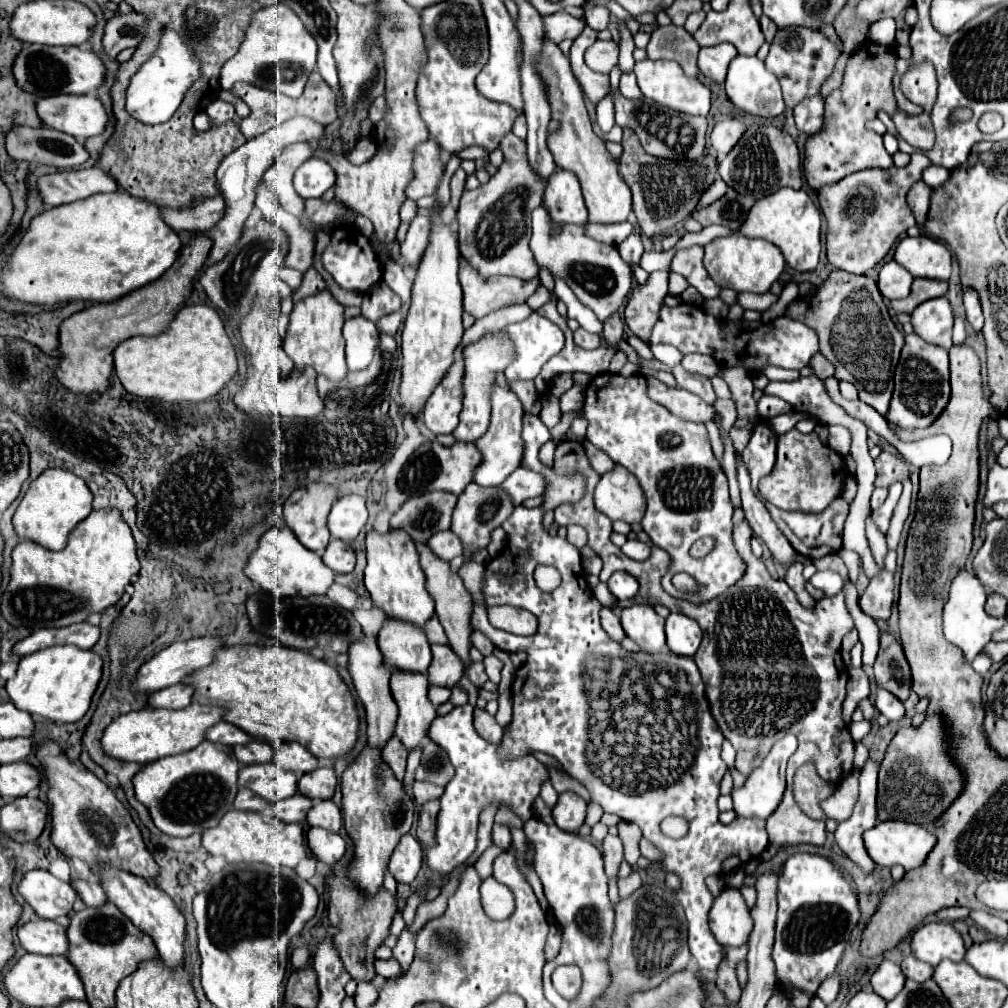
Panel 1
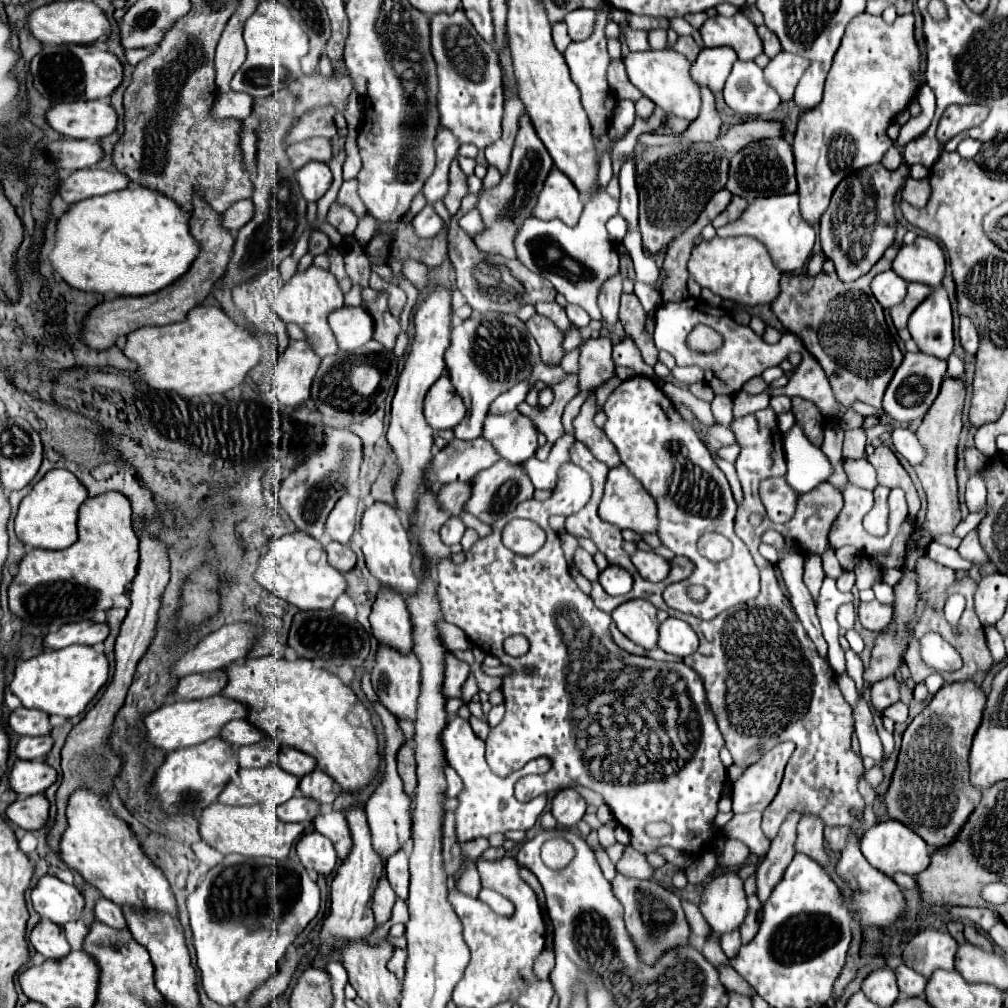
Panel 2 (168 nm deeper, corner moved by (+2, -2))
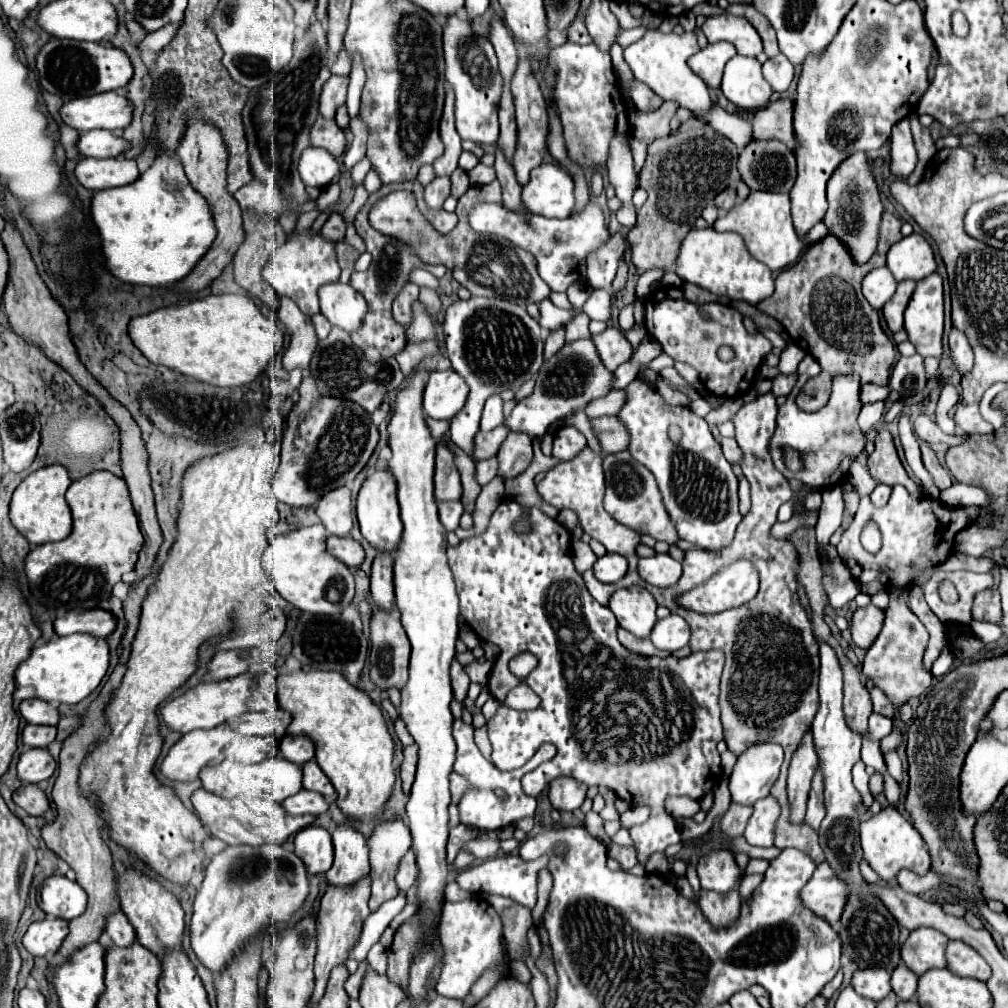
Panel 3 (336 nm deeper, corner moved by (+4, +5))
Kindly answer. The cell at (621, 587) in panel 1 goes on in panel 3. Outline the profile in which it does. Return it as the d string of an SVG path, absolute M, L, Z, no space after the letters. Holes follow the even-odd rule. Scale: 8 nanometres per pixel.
M606 553L604 557L600 557L594 563L594 575L602 581L602 583L616 583L626 575L626 561L622 555L618 553Z

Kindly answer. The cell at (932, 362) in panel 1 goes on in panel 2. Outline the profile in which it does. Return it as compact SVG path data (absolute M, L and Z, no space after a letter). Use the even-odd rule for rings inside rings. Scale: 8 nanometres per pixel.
M906 352L904 362L900 364L900 368L896 370L894 378L890 380L890 384L886 388L882 408L896 422L914 422L916 418L922 418L930 410L932 402L936 400L944 374L946 374L946 360L940 360L940 358L922 354L922 352L916 352L916 354Z

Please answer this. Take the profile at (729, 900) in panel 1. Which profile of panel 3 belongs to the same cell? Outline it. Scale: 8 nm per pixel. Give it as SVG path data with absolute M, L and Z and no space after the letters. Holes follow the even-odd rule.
M712 851L704 855L698 861L696 869L698 869L702 889L718 891L720 895L726 895L728 891L732 891L742 873L730 851Z

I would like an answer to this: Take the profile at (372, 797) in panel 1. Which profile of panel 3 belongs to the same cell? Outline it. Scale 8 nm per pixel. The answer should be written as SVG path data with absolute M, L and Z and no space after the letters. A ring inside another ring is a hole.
M370 875L362 877L358 883L348 885L348 887L336 887L328 885L326 893L320 901L320 911L318 911L318 921L316 921L316 939L318 939L318 951L316 951L316 961L314 961L314 973L316 973L316 989L312 999L318 1001L324 995L328 973L332 967L344 963L348 959L348 949L356 943L356 937L360 937L360 929L364 919L370 915L368 909L368 897L370 897Z

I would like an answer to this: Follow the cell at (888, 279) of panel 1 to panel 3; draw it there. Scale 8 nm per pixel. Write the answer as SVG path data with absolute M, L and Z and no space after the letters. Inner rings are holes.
M878 267L878 269L872 269L864 277L862 293L876 309L882 309L884 303L896 293L896 285L898 285L898 281L888 271L888 267Z

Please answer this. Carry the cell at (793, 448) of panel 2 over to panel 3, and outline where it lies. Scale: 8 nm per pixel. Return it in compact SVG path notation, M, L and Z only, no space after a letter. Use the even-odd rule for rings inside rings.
M806 355L802 359L802 363L798 365L798 381L796 381L792 393L788 395L786 403L778 409L778 419L776 419L778 427L776 427L774 437L770 441L770 453L772 453L774 465L778 467L778 471L782 471L788 479L800 479L809 486L823 489L827 486L838 485L838 482L847 477L850 465L865 449L867 439L865 433L860 431L857 422L862 403L858 399L860 385L858 385L856 375L836 375L836 377L832 377L830 399L820 411L806 413L796 405L796 397L798 397L800 389L804 387L804 383L818 373L820 373L820 367L818 367L816 359L812 355ZM786 447L792 447L792 449L802 453L804 470L792 473L786 467L786 455L784 455Z

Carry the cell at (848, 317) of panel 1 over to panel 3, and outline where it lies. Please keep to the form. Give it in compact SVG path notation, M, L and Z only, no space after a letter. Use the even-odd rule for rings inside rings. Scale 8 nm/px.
M892 213L882 215L878 251L866 265L852 265L848 251L836 237L826 235L816 245L808 247L798 263L784 269L776 277L776 291L772 297L760 301L756 307L774 319L778 319L792 341L812 355L822 371L798 397L798 405L804 411L816 411L828 401L828 377L856 373L860 385L888 385L890 369L896 361L896 347L880 327L878 311L862 295L862 279L868 271L886 265L886 253L892 243L902 239L900 219Z

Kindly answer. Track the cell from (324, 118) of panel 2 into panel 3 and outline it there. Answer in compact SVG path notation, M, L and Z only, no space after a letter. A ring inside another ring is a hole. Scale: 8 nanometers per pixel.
M332 75L322 87L318 115L324 119L334 119L336 109L346 103L346 89L348 89L348 77Z

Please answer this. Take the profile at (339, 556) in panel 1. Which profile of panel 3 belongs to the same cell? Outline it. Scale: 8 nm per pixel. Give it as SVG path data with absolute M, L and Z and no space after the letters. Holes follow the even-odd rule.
M328 537L328 553L348 567L356 567L364 559L364 549L352 537Z

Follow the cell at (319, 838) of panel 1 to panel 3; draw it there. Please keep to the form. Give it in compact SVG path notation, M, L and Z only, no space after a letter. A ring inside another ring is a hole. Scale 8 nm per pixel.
M306 827L294 837L294 853L304 861L310 875L326 873L332 867L332 837L322 827Z

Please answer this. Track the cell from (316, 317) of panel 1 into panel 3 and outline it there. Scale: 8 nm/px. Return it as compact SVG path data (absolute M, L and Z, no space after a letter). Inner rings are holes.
M304 231L300 235L290 235L282 247L270 257L270 263L264 267L264 279L278 291L278 295L292 299L302 313L318 315L318 289L328 283L336 283L340 277L340 265L336 261L334 243L320 237L320 233Z

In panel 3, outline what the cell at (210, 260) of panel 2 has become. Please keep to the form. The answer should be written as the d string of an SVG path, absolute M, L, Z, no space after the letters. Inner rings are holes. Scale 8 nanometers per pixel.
M190 121L186 127L186 133L180 141L180 147L176 149L176 157L180 159L184 173L190 179L192 187L208 201L212 217L214 217L214 225L218 229L218 235L216 235L212 247L208 249L208 253L198 261L198 265L192 269L192 273L188 277L184 277L182 281L178 281L174 285L174 291L178 295L184 295L184 293L202 291L222 273L222 269L232 261L238 245L244 241L244 229L242 229L242 211L236 205L236 199L232 195L228 195L228 191L226 191L226 145L222 143L220 131L202 121Z

